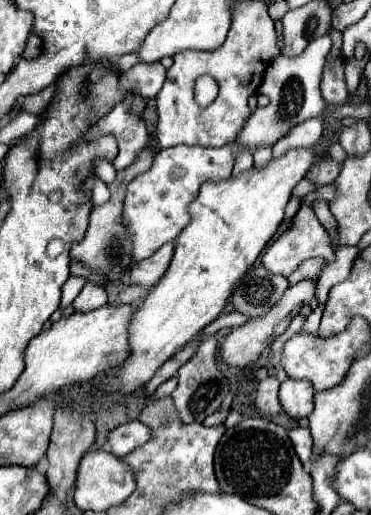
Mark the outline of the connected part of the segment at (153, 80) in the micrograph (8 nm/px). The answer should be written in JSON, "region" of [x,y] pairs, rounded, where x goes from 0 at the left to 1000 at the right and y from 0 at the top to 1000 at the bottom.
{"region":[[[431,120],[367,124],[318,155],[323,179],[372,179],[383,190],[415,190],[447,155],[447,132]]]}

